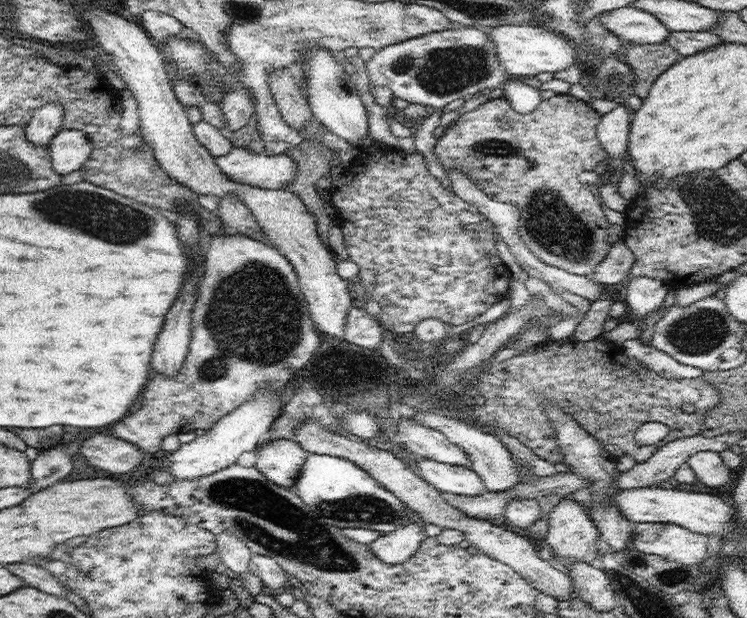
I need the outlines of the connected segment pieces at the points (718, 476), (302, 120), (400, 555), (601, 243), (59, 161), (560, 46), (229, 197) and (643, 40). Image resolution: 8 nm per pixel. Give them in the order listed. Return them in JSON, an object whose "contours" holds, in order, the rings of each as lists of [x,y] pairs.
{"contours":[[[[700,451],[690,456],[687,462],[695,472],[696,480],[706,486],[724,486],[730,480],[730,468],[720,453]]],[[[288,67],[271,70],[269,85],[283,121],[292,130],[300,132],[305,124],[315,120],[309,102],[301,93],[300,85]]],[[[414,519],[410,524],[397,528],[393,533],[380,535],[370,548],[383,563],[402,564],[420,548],[426,538],[424,523]]],[[[569,93],[558,94],[550,99],[542,99],[538,108],[530,114],[520,114],[516,112],[516,110],[510,106],[508,100],[499,94],[494,94],[491,95],[489,101],[480,105],[477,109],[467,112],[466,114],[461,114],[456,121],[452,122],[440,139],[436,141],[433,153],[438,157],[438,162],[442,164],[445,171],[455,170],[455,168],[457,168],[457,170],[463,172],[465,176],[469,176],[475,186],[483,190],[492,200],[511,203],[521,210],[520,234],[522,241],[524,241],[524,244],[530,249],[530,253],[552,267],[570,272],[571,274],[589,277],[594,274],[594,268],[608,256],[610,248],[608,229],[611,224],[608,223],[608,219],[606,219],[606,215],[604,215],[602,206],[596,199],[596,196],[590,191],[588,185],[580,183],[577,176],[585,170],[594,170],[600,162],[608,158],[607,152],[597,138],[597,126],[600,124],[601,117],[599,113],[596,113],[596,111],[590,107],[588,102],[582,101],[582,99],[578,99]]],[[[61,128],[48,145],[53,169],[61,175],[79,170],[93,149],[86,133],[76,129]]],[[[505,24],[492,28],[490,39],[494,43],[496,56],[509,78],[519,76],[535,76],[540,72],[558,72],[574,64],[576,51],[573,42],[565,36],[550,31],[538,24],[515,25]]],[[[227,194],[220,198],[216,210],[228,235],[248,236],[253,240],[266,241],[266,233],[260,229],[252,211],[238,198],[237,194]]],[[[631,4],[600,13],[599,19],[620,42],[626,41],[634,45],[659,44],[670,36],[668,28],[651,12]]]]}

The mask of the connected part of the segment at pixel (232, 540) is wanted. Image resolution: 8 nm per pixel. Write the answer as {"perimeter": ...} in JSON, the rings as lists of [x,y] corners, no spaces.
{"perimeter":[[[222,531],[217,535],[217,551],[222,555],[225,565],[238,576],[248,572],[252,552],[238,535]]]}

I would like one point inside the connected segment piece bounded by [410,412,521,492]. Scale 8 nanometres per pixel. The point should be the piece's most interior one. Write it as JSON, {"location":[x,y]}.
{"location":[490,459]}

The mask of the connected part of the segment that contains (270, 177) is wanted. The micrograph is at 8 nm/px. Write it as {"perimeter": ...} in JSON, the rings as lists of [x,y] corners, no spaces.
{"perimeter":[[[233,147],[227,155],[219,156],[215,161],[223,174],[230,177],[230,180],[266,190],[287,188],[291,182],[294,182],[297,175],[297,164],[286,153],[268,156],[265,152],[255,153],[246,147]]]}

